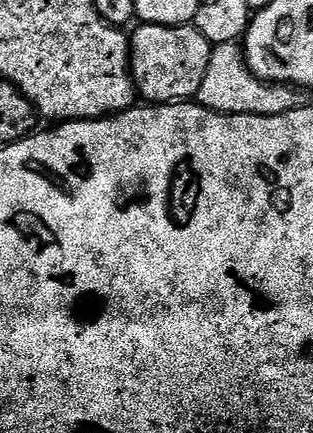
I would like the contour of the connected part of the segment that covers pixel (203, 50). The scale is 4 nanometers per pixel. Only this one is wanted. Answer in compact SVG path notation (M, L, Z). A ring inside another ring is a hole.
M140 23L138 27L129 36L131 76L135 79L136 93L151 104L174 104L198 97L213 45L194 26L170 28Z

